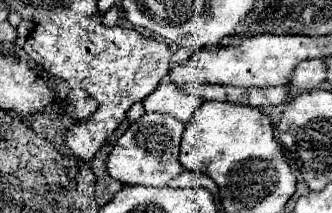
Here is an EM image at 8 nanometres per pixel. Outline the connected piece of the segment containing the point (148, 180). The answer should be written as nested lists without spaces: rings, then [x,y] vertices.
[[[144,114],[136,120],[116,142],[106,160],[106,172],[122,184],[144,184],[144,186],[166,186],[168,180],[178,176],[184,168],[178,160],[180,136],[184,124],[166,114]]]

